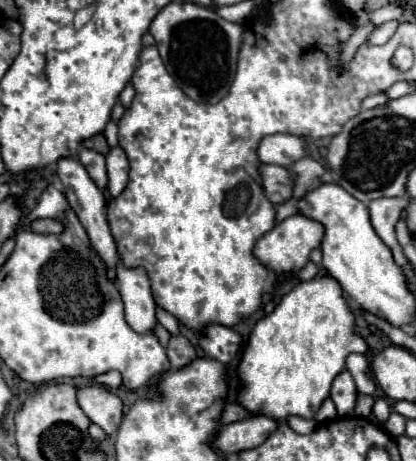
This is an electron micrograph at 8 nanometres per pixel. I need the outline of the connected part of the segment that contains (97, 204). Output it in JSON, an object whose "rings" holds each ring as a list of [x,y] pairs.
{"rings":[[[59,159],[57,161],[57,175],[59,179],[63,181],[65,185],[65,197],[71,205],[71,209],[77,213],[81,225],[85,227],[87,235],[89,235],[89,241],[93,245],[93,249],[97,251],[97,255],[105,261],[107,265],[107,277],[111,281],[115,281],[117,273],[117,261],[119,261],[119,255],[117,255],[117,247],[115,247],[115,239],[111,235],[111,229],[109,229],[109,223],[107,223],[107,211],[105,211],[105,197],[103,193],[97,189],[97,185],[89,179],[85,167],[81,167],[81,163],[77,163],[77,159]]]}

